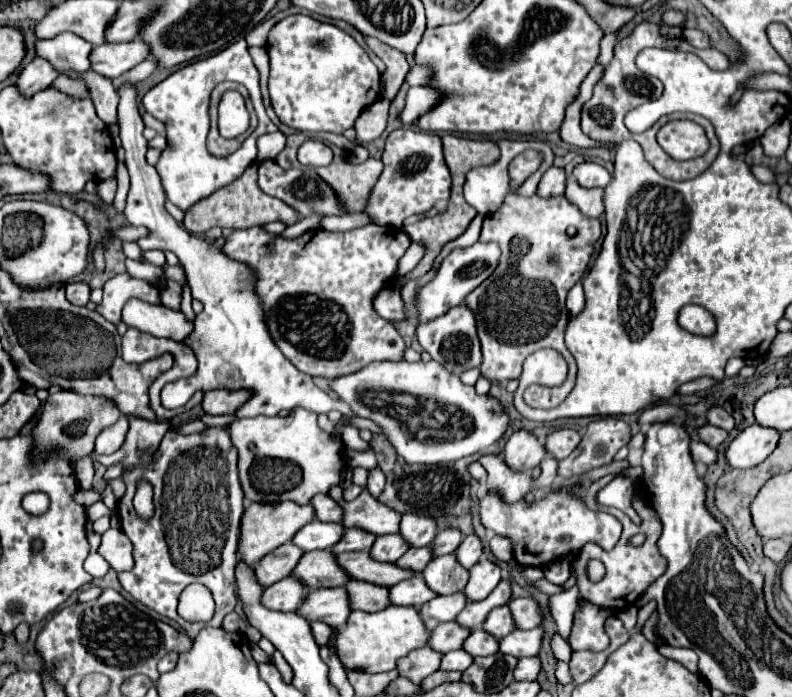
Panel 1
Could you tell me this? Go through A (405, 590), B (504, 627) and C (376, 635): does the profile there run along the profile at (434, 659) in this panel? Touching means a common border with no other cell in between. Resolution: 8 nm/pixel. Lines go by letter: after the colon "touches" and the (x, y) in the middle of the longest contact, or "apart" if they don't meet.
A: apart
B: apart
C: touches (409, 653)

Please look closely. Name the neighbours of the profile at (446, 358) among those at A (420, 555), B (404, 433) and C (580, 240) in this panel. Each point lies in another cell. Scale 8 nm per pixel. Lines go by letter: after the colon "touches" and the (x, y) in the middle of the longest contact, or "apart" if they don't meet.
A: apart
B: touches (445, 367)
C: touches (476, 330)

